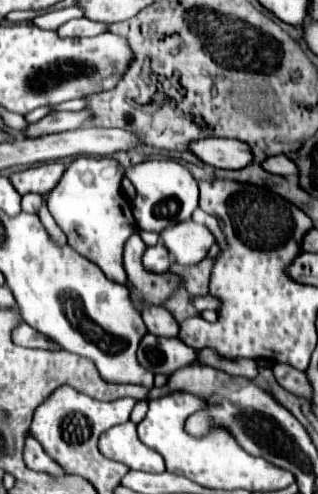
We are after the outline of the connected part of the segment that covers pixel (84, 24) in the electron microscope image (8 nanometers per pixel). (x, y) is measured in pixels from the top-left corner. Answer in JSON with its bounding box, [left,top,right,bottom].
[58,18,108,36]

